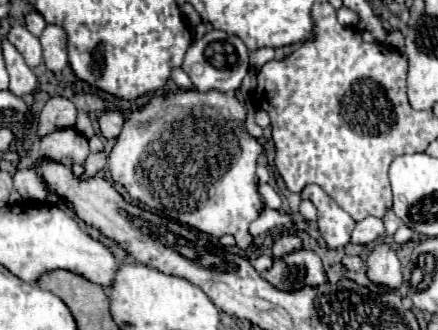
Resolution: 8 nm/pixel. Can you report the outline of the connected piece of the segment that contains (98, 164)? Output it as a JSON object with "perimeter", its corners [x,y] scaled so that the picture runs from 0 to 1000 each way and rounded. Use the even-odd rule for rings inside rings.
{"perimeter":[[[228,461],[228,467],[205,467],[205,479],[196,485],[196,497],[192,497],[192,527],[183,533],[187,545],[196,545],[196,539],[210,539],[210,533],[219,533],[233,509],[237,509],[237,497],[242,497],[242,473]]]}

